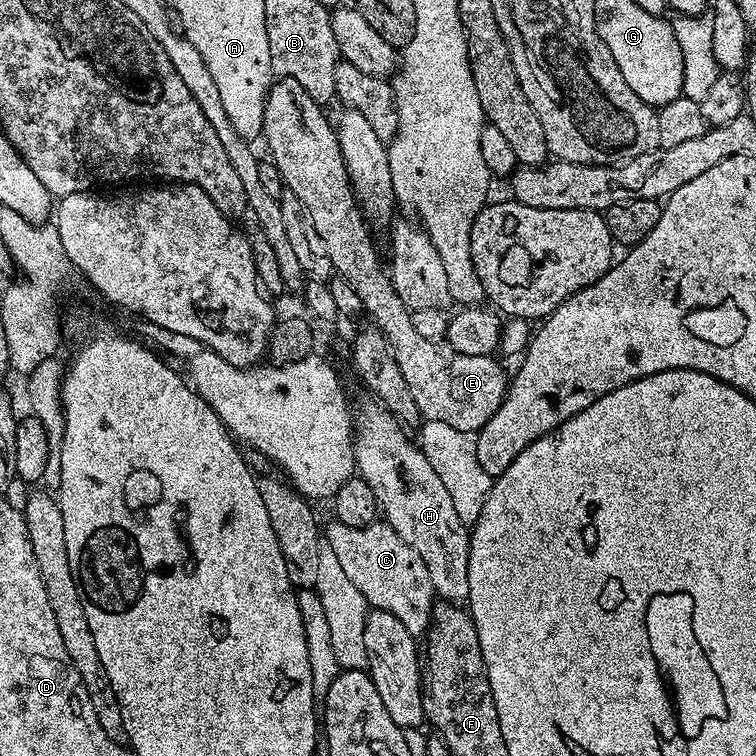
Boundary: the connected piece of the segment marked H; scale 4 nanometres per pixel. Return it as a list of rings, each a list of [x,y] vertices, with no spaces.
[[[395,414],[388,415],[388,440],[354,440],[356,472],[370,482],[374,498],[378,498],[383,519],[426,562],[437,595],[451,604],[463,605],[468,599],[469,525],[458,518],[454,502],[446,486],[438,479],[426,454],[404,430]]]

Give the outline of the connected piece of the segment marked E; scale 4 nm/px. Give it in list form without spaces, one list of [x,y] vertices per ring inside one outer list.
[[[316,100],[313,104],[296,104],[296,106],[298,106],[298,124],[300,124],[300,144],[266,142],[267,149],[273,156],[271,159],[274,161],[274,166],[280,171],[283,185],[287,191],[296,194],[303,205],[310,210],[311,218],[318,234],[322,237],[323,245],[326,246],[326,254],[330,256],[335,273],[354,288],[354,293],[358,294],[364,303],[367,315],[372,315],[371,321],[387,338],[388,345],[391,346],[394,358],[398,362],[398,370],[402,370],[402,378],[406,378],[408,389],[421,417],[424,420],[446,422],[446,426],[454,426],[454,430],[459,432],[469,434],[479,432],[486,426],[486,422],[490,422],[490,418],[494,418],[508,395],[509,373],[508,375],[504,373],[504,368],[496,361],[495,355],[462,354],[450,347],[447,342],[421,338],[418,330],[414,330],[412,312],[404,305],[404,299],[393,285],[389,273],[385,269],[384,272],[380,269],[380,256],[372,245],[371,234],[368,233],[370,224],[352,190],[352,181],[348,178],[348,171],[340,153],[333,121],[330,116],[328,120],[327,114],[323,112],[321,101]]]

